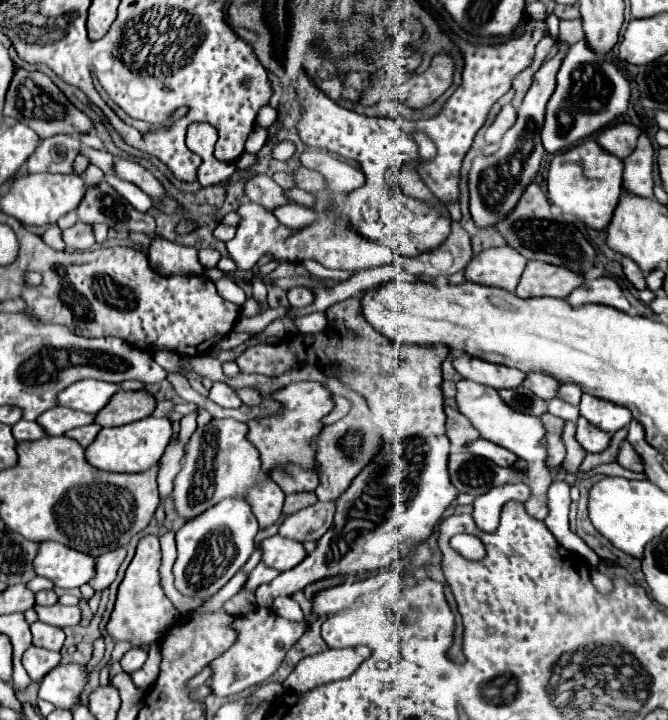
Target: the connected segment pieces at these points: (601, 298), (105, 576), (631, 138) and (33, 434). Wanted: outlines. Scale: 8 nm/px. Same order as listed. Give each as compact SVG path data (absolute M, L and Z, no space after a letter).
M602 276L602 278L586 278L586 282L576 288L566 302L570 306L582 306L582 304L606 304L612 308L618 308L622 312L630 310L630 304L622 292L622 288L616 284L616 280Z
M124 546L116 548L116 550L112 550L112 552L106 552L104 556L98 556L98 558L96 558L98 574L92 578L90 586L92 586L94 590L104 590L104 588L108 588L108 586L116 580L118 568L120 568L120 564L124 562L124 558L126 558L126 548L124 548Z
M618 122L614 126L604 128L598 134L598 144L606 152L610 152L610 154L618 156L620 160L624 160L634 152L638 136L640 136L640 128L638 126L634 126L630 122Z
M20 420L18 424L14 424L12 428L16 440L24 442L24 440L40 440L40 438L46 438L48 434L40 428L38 422L28 422L28 420Z

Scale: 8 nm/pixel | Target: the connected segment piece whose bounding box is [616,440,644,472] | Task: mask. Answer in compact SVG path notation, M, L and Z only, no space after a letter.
M628 440L622 442L616 460L618 460L620 466L624 466L624 468L628 468L628 470L632 470L632 472L642 472L642 470L644 470L644 464L642 464L638 452L628 444Z

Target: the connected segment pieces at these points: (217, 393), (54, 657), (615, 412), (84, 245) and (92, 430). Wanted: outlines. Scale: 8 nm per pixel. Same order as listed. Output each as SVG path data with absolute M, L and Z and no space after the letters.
M214 382L212 390L210 390L210 400L216 402L218 406L222 406L222 408L238 408L238 406L242 406L236 392L224 382Z
M30 646L22 656L22 664L24 664L28 676L36 682L42 680L52 668L56 668L60 664L60 660L62 660L60 652L52 652L52 650L36 648L36 646Z
M582 394L580 414L584 418L588 418L600 430L610 432L610 434L614 434L616 430L628 426L630 420L632 420L632 414L628 412L628 408L616 406L616 404L608 402L608 400L596 398L592 394Z
M76 222L72 228L62 230L62 240L68 250L88 250L88 248L96 246L92 226L88 226L84 222Z
M88 424L88 426L80 426L80 428L74 428L70 430L66 436L74 438L76 442L80 442L82 446L90 446L94 442L94 438L98 436L98 432L102 430L100 424Z

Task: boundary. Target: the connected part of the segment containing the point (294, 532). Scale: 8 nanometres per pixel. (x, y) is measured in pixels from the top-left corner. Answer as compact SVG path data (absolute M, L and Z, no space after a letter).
M316 502L304 510L298 510L292 516L286 516L280 526L280 536L292 538L298 542L320 540L324 532L332 526L336 512L336 502Z

